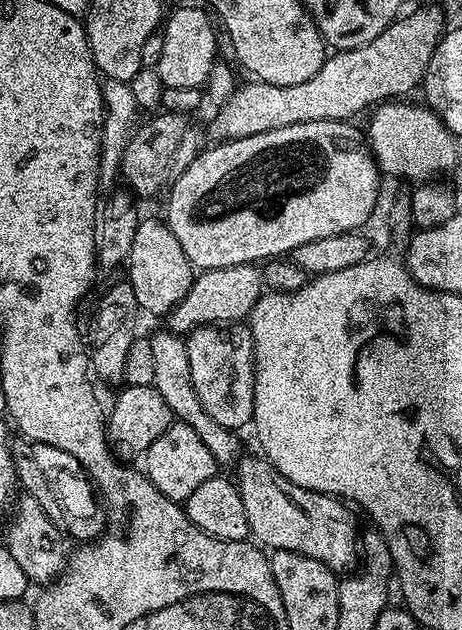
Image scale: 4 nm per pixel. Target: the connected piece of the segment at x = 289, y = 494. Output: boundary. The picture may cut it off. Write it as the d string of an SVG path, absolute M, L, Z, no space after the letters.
M263 456L256 457L242 457L235 466L235 485L247 512L250 535L270 551L299 552L319 560L328 570L348 571L353 557L359 554L359 530L357 534L350 507L340 498L291 484Z

